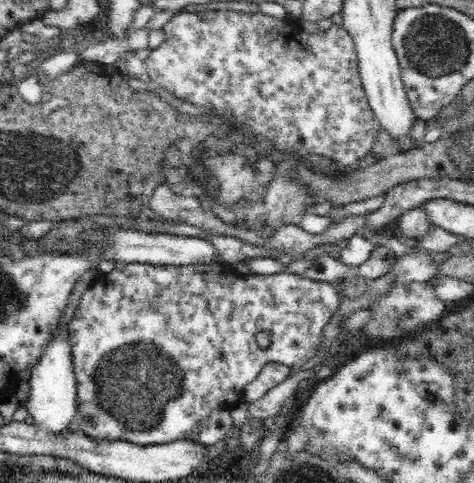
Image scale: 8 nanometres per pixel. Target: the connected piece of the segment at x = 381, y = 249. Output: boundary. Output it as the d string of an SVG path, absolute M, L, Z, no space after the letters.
M376 242L373 244L369 259L358 270L352 270L352 275L360 274L367 280L378 280L382 276L392 273L398 258L398 254L392 246L388 246L386 242Z

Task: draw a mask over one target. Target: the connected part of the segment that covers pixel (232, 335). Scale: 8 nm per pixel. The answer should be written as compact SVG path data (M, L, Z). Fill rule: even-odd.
M218 260L193 263L130 263L122 271L114 268L110 274L100 274L76 298L78 306L66 334L78 383L75 420L79 431L101 439L127 440L140 444L166 444L185 438L189 432L198 434L203 425L202 421L205 421L205 425L211 410L230 409L238 404L246 384L252 382L269 362L279 362L292 370L299 370L310 358L316 356L316 352L321 348L324 330L339 309L342 288L342 284L312 280L303 274L244 276L232 265ZM260 331L269 331L271 334L271 343L267 348L261 348L256 341L256 333Z

